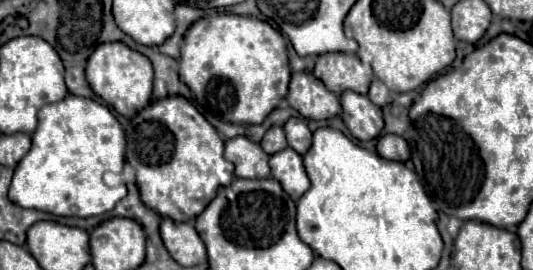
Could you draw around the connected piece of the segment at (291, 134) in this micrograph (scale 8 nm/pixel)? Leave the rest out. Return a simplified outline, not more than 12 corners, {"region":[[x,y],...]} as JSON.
{"region":[[302,118],[284,124],[288,146],[306,154],[312,132]]}

